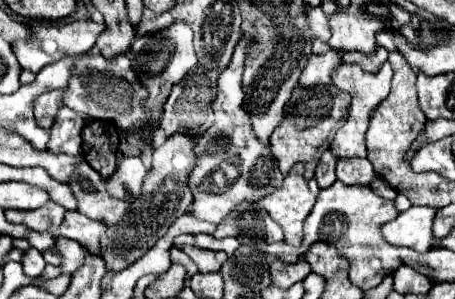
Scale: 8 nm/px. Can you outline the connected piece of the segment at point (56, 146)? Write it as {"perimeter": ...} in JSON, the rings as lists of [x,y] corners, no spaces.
{"perimeter":[[[62,107],[56,115],[56,123],[50,129],[48,151],[52,153],[70,153],[82,155],[82,129],[86,119],[72,111],[70,107]]]}

